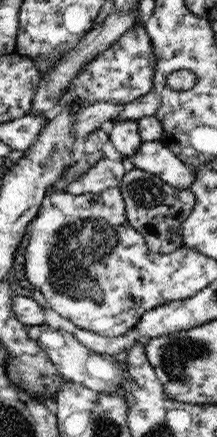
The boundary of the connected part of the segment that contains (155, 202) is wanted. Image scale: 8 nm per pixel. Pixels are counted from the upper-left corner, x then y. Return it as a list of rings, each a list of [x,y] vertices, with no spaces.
[[[137,167],[123,175],[118,186],[126,201],[126,212],[134,228],[146,237],[146,244],[154,253],[171,254],[183,247],[183,220],[195,207],[195,193],[191,189],[175,188],[159,175],[139,170]]]

